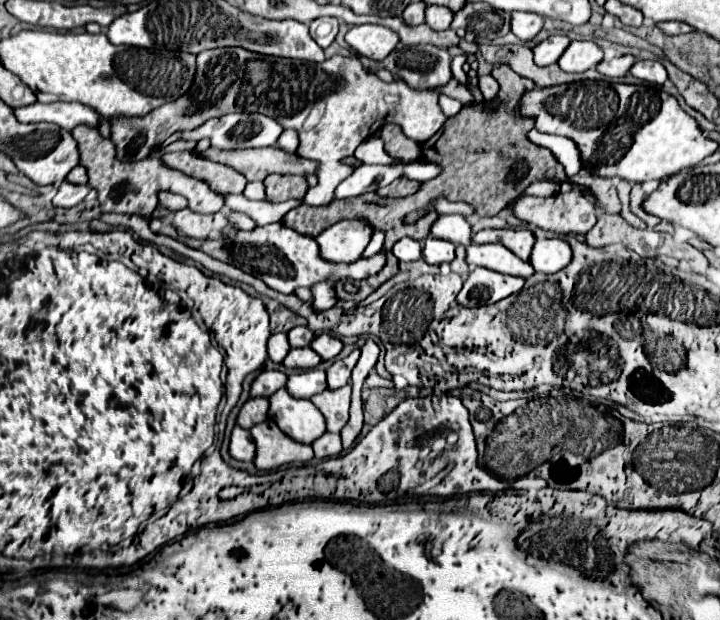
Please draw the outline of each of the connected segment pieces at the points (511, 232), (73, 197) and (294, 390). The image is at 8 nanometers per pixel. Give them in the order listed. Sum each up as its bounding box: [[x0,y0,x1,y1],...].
[[474,229,534,261],[52,181,90,207],[286,369,326,399]]

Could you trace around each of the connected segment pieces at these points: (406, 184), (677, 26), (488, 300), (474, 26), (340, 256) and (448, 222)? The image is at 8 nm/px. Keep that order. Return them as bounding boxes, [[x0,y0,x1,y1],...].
[[378,179,420,197],[658,21,696,35],[456,267,524,307],[452,3,510,39],[316,219,372,263],[430,215,474,245]]

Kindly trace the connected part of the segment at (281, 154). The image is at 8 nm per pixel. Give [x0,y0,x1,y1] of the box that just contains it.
[204,147,316,181]

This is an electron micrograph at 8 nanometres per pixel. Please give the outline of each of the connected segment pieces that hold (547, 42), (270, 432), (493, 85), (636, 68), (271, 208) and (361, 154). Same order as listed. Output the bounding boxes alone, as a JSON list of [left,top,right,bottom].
[[532,35,570,65],[250,419,314,471],[480,75,498,101],[630,61,668,85],[226,195,300,225],[356,137,396,163]]

